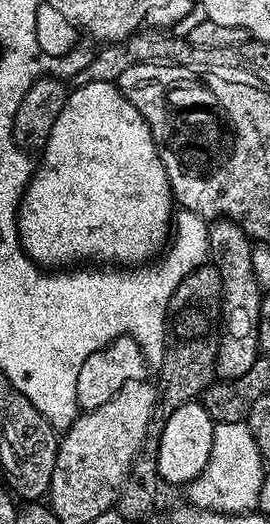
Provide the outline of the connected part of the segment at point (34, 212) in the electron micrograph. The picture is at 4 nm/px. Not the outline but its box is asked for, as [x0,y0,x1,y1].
[18,82,176,267]

